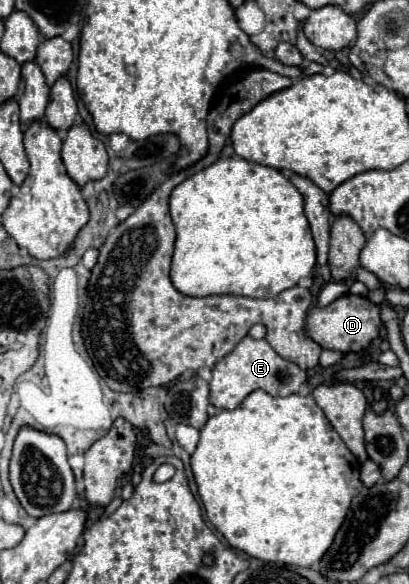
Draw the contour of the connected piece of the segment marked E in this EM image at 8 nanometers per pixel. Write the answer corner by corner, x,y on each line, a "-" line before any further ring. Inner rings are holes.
249,335
239,341
239,345
223,357
215,367
213,367
213,379
209,381
211,387
211,403
219,409
233,411
241,405
241,401
253,393
255,389
263,389
271,395
293,395
297,393
299,385
307,379
305,371
277,355
277,351
265,341
265,339
251,339

